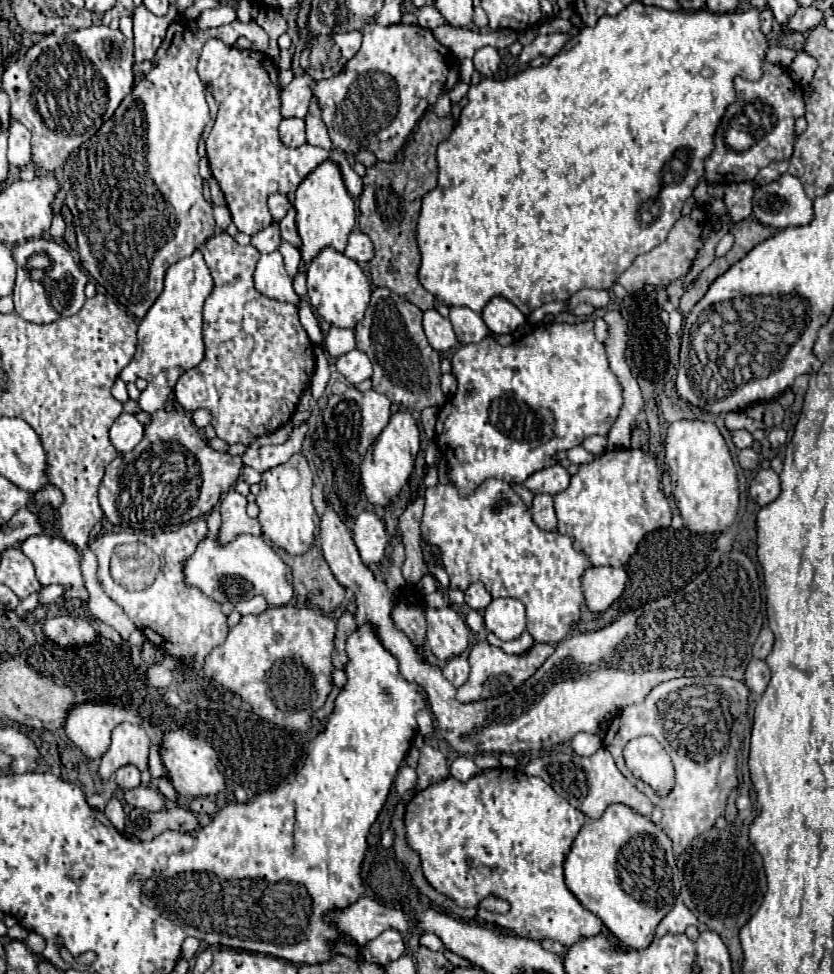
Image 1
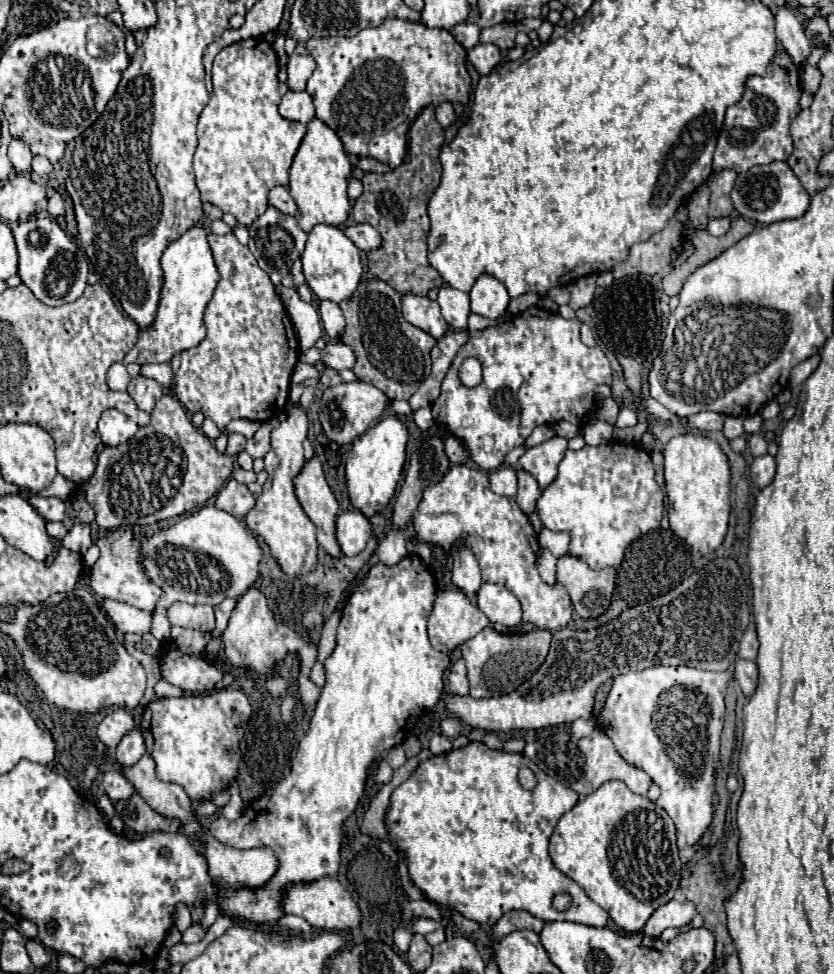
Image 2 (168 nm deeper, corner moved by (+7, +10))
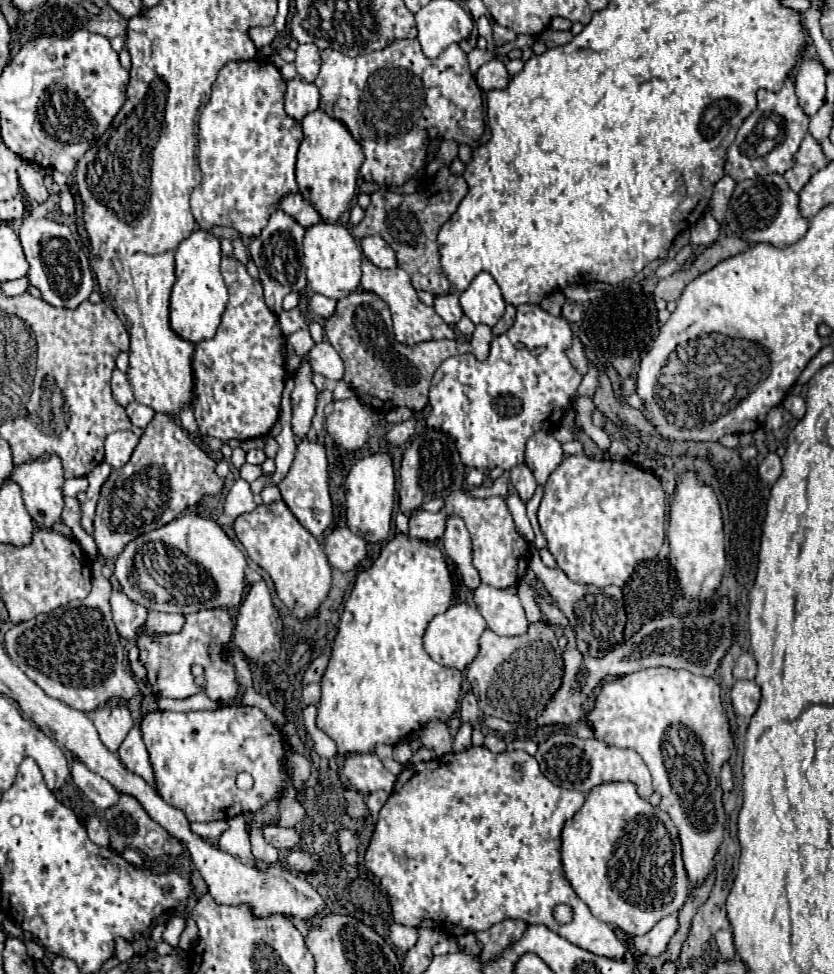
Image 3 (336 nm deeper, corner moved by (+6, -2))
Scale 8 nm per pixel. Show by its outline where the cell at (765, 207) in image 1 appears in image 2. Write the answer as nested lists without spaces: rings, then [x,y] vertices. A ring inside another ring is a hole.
[[[769,162],[765,166],[753,166],[747,172],[737,174],[735,186],[731,190],[733,208],[747,220],[755,220],[759,224],[773,224],[779,220],[801,218],[809,208],[809,194],[791,172],[785,162]]]

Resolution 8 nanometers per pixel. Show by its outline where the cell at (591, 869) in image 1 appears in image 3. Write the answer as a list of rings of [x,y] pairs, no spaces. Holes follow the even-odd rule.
[[[620,782],[620,784],[600,784],[596,786],[588,796],[586,796],[586,802],[584,806],[564,824],[564,830],[562,830],[562,846],[560,846],[560,854],[562,854],[562,866],[564,866],[564,874],[566,878],[570,880],[574,892],[588,904],[590,912],[600,918],[602,922],[606,924],[614,924],[616,928],[620,928],[622,932],[626,932],[628,936],[642,936],[646,934],[648,930],[652,930],[652,926],[656,922],[660,922],[664,916],[668,914],[676,914],[686,896],[688,896],[688,874],[684,870],[684,862],[682,862],[682,850],[680,850],[680,840],[678,840],[678,830],[676,826],[672,824],[670,816],[666,812],[662,812],[660,808],[654,808],[650,802],[642,800],[638,794],[636,794],[636,786],[634,784],[628,784],[628,782]]]

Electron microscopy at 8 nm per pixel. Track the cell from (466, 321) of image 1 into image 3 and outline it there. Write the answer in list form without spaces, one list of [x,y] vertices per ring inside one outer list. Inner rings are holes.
[[[450,292],[450,294],[444,294],[444,296],[436,296],[434,310],[444,318],[444,322],[448,326],[456,326],[460,322],[460,318],[464,316],[456,292]]]

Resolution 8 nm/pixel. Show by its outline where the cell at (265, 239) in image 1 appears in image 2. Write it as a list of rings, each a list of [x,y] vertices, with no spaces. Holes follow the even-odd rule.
[[[269,206],[265,210],[265,214],[259,216],[251,224],[249,234],[251,234],[251,238],[249,238],[249,250],[257,258],[259,268],[269,274],[273,286],[279,288],[281,280],[291,272],[291,264],[297,258],[301,258],[303,246],[305,246],[305,240],[307,240],[307,234],[297,226],[297,220],[293,216],[287,216],[287,214],[279,212],[275,206]]]

